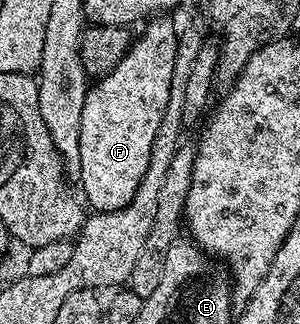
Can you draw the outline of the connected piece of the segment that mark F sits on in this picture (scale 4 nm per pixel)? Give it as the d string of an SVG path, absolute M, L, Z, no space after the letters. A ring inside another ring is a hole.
M152 18L143 25L144 33L132 41L128 53L110 74L99 77L89 87L86 106L82 106L82 134L80 135L80 171L78 179L84 187L83 199L93 213L122 210L134 198L146 166L150 166L150 150L154 150L154 136L162 126L166 102L170 102L170 82L174 78L174 58L178 31L172 18Z

